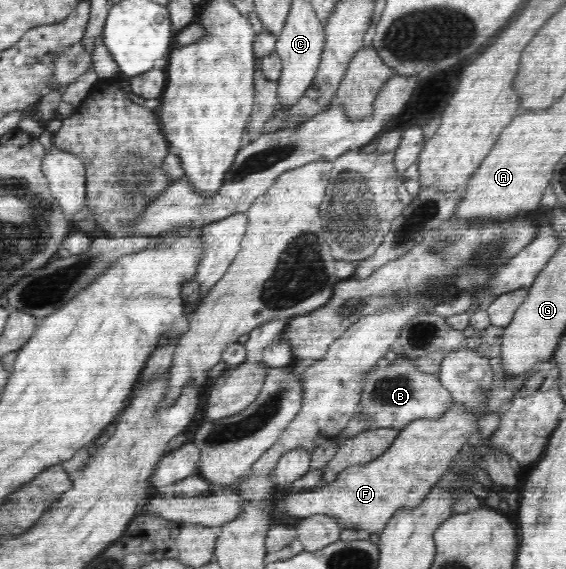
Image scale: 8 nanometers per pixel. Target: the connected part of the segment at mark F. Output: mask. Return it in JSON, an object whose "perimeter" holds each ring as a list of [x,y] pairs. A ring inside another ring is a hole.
{"perimeter":[[[456,404],[443,418],[417,419],[400,431],[396,442],[384,455],[365,465],[349,466],[331,483],[318,488],[277,497],[275,507],[281,515],[311,517],[323,514],[333,518],[341,529],[366,529],[376,537],[401,509],[415,509],[449,471],[451,462],[467,441],[478,436],[479,420],[469,408]]]}

